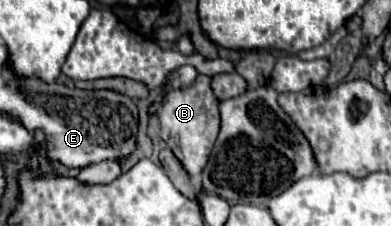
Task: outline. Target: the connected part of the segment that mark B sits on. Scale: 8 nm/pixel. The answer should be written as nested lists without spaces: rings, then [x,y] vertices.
[[[199,74],[193,86],[189,86],[187,90],[171,88],[157,114],[161,120],[161,138],[173,150],[173,154],[183,164],[187,174],[201,174],[219,134],[219,100],[211,90],[211,78]]]

